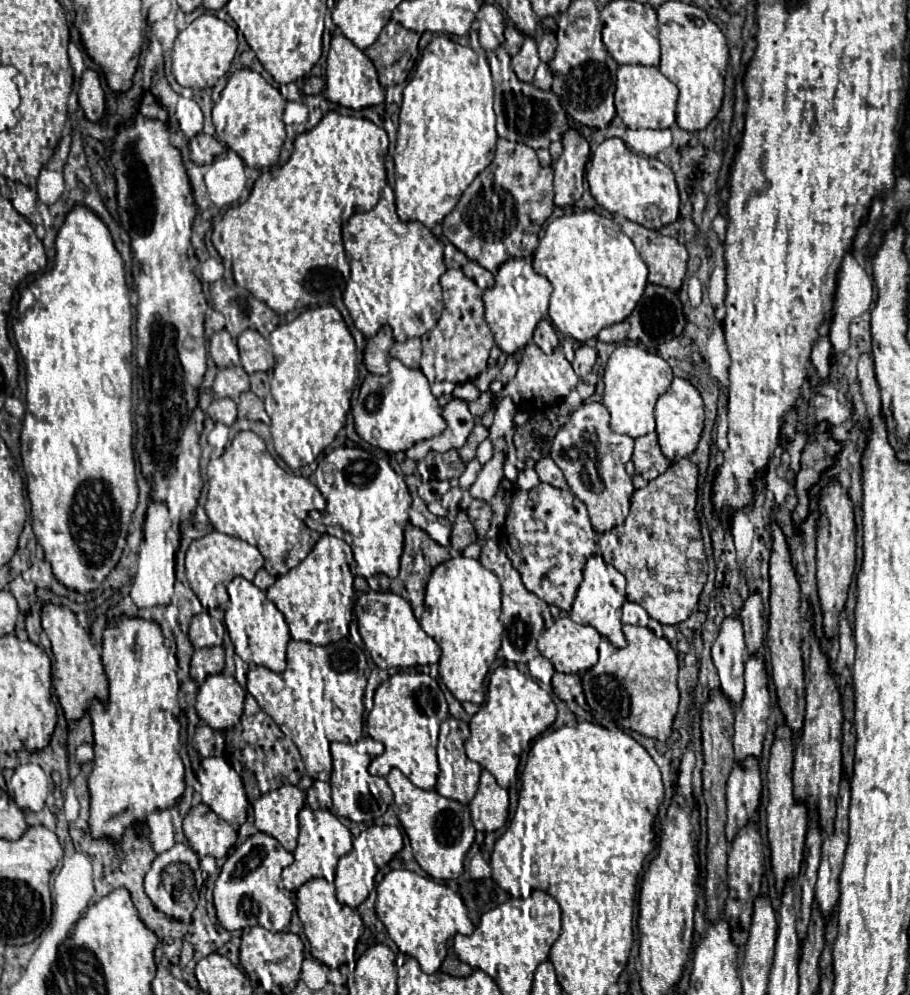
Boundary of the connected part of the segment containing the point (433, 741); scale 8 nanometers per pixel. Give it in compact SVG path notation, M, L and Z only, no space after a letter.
M397 672L387 678L375 690L375 706L367 716L367 734L385 746L385 752L373 758L369 772L373 776L387 776L391 768L399 768L415 786L433 790L439 774L436 747L440 724L447 716L443 690L429 674Z

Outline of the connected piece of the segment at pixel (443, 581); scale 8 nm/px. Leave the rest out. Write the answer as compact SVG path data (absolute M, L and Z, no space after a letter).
M455 554L433 570L425 590L425 612L419 622L421 628L441 646L439 676L459 702L483 704L485 700L483 680L497 656L505 632L499 614L499 580L493 572L483 568L479 560Z

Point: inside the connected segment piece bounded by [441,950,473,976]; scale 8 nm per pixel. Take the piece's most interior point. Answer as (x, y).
(452, 965)

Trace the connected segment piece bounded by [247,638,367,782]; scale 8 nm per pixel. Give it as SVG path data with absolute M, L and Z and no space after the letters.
M343 638L335 644L327 646L315 646L315 644L305 644L291 640L287 646L287 668L281 674L275 674L263 666L253 666L247 672L247 690L249 694L259 702L259 706L275 720L282 732L288 732L293 742L297 744L307 774L313 780L329 780L331 776L331 754L329 754L329 744L333 740L341 742L355 742L363 736L365 707L363 704L365 684L365 670L367 670L367 660L365 654L359 646L355 646L349 638Z

